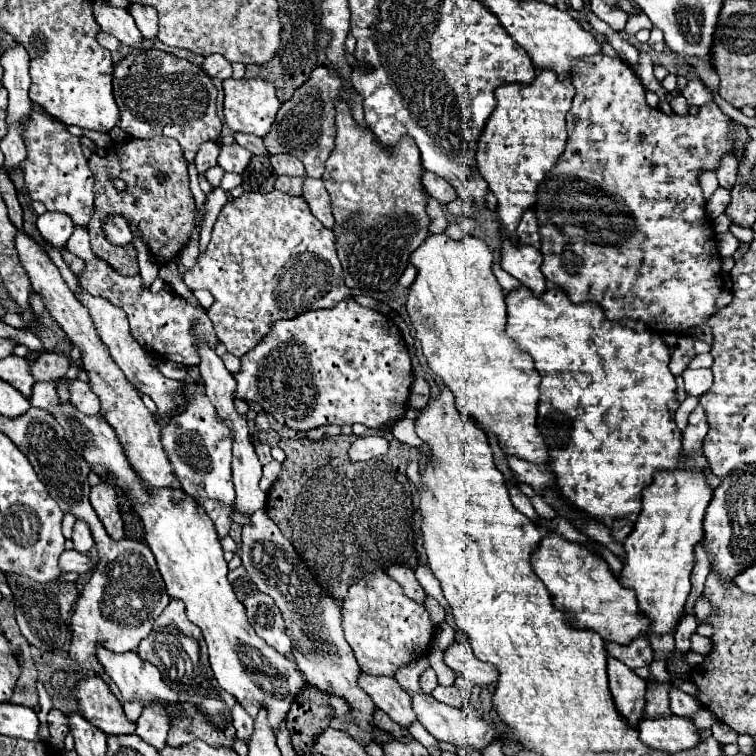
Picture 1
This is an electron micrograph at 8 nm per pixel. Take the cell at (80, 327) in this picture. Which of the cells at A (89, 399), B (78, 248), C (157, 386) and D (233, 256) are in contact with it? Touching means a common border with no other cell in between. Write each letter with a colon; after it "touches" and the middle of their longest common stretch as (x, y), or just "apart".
A: touches (96, 396)
B: apart
C: touches (106, 346)
D: apart

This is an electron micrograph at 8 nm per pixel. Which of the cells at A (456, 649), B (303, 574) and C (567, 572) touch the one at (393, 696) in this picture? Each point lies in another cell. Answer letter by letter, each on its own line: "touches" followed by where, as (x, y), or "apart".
A: apart
B: touches (365, 691)
C: apart

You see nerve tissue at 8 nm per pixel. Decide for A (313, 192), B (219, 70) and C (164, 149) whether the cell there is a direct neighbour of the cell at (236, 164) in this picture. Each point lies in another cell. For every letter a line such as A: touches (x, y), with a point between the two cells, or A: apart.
A: apart
B: apart
C: apart

